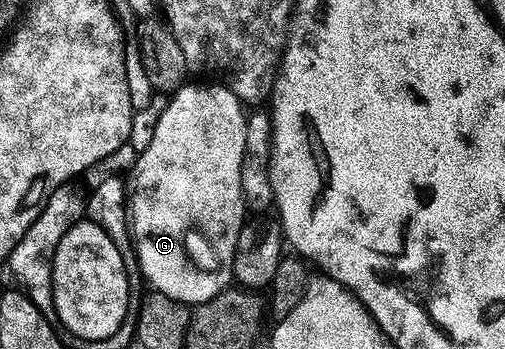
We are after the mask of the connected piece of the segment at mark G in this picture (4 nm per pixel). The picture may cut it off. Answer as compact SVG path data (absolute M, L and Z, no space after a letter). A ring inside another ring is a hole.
M186 84L179 87L168 99L165 111L157 118L157 123L153 126L153 135L149 138L149 143L140 147L137 163L134 164L131 177L131 197L127 206L131 211L131 237L137 251L137 262L141 265L141 276L146 283L149 282L154 291L163 296L171 296L171 300L179 300L186 304L200 304L211 300L220 290L226 290L234 281L233 261L237 251L237 241L239 232L247 221L247 211L244 200L240 194L239 174L240 165L243 163L244 132L247 117L246 107L241 101L229 91L228 88L220 84L205 84L209 86L192 86Z

